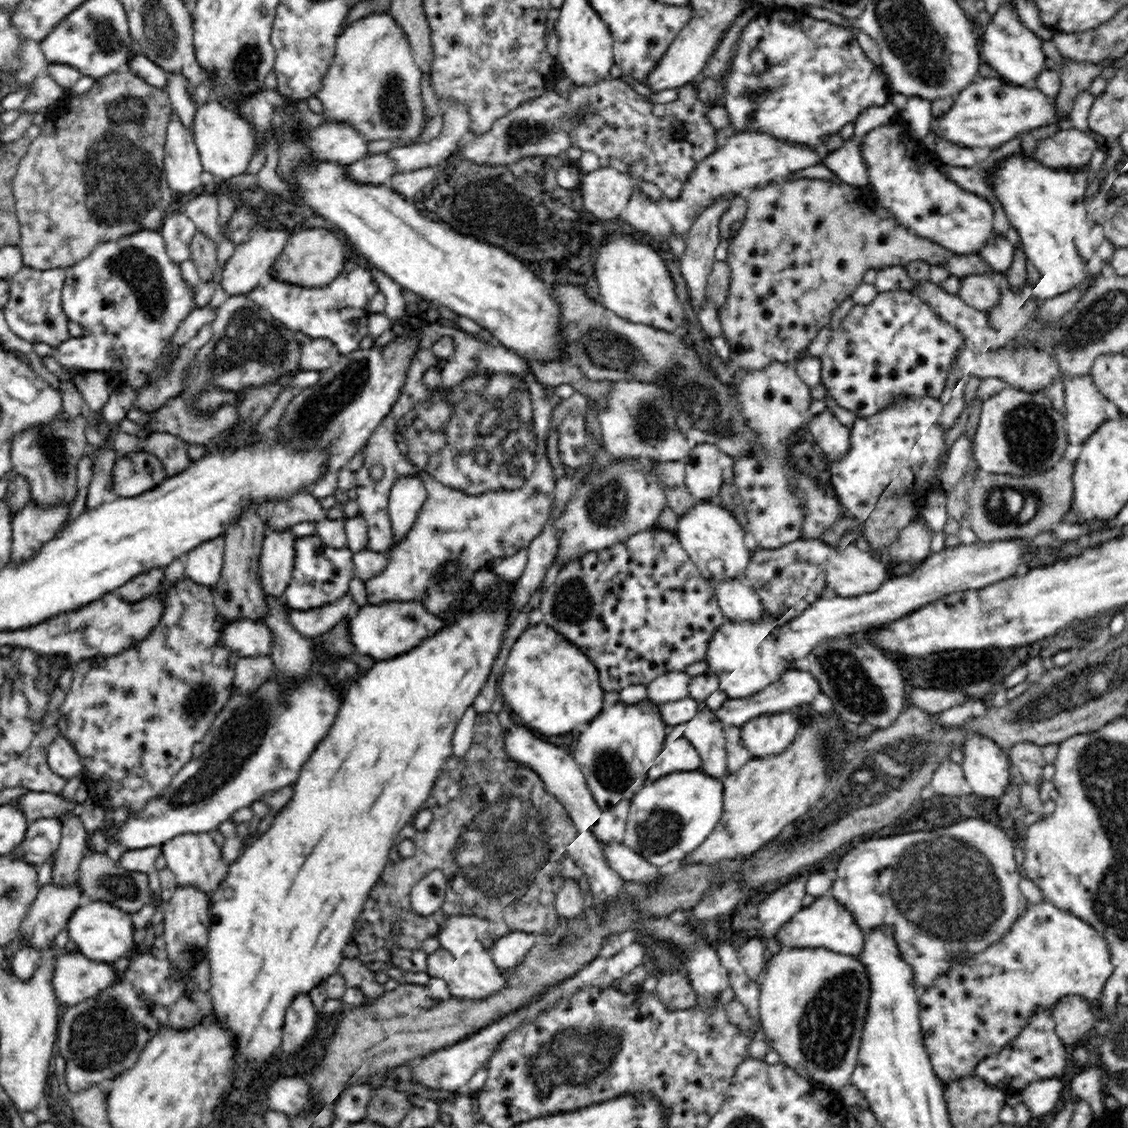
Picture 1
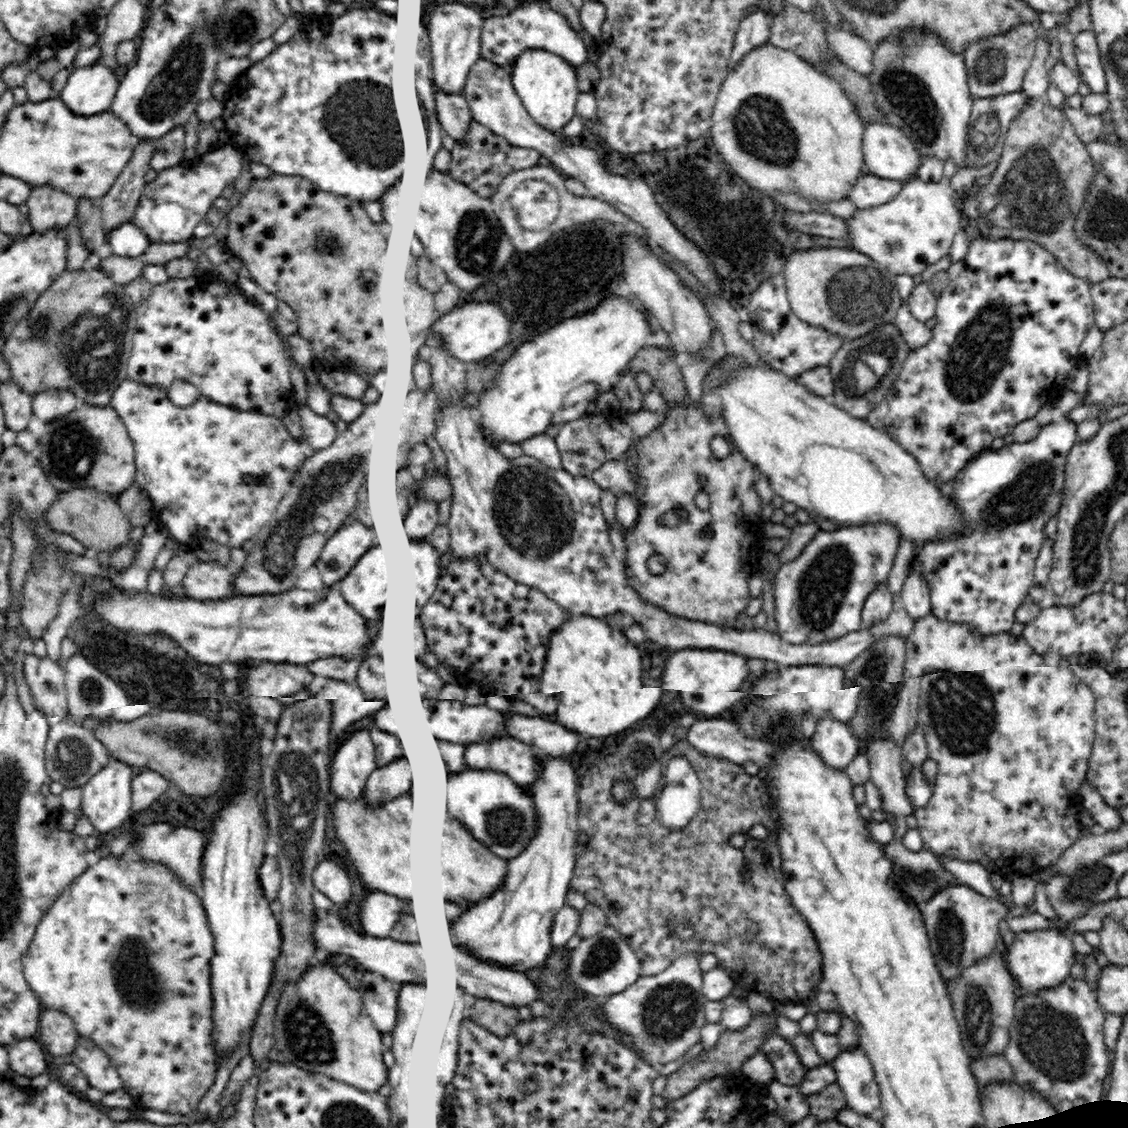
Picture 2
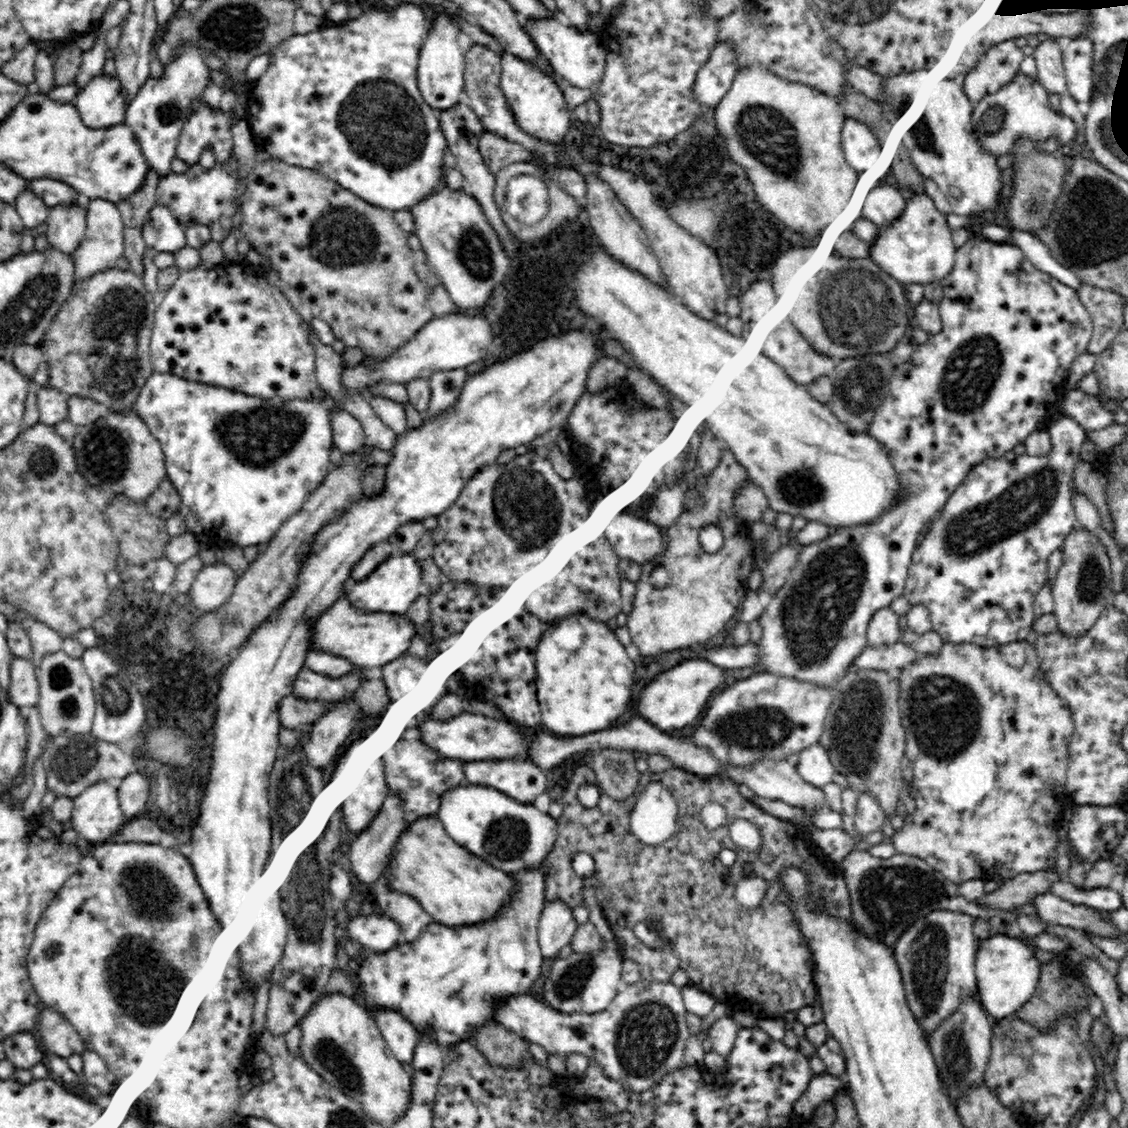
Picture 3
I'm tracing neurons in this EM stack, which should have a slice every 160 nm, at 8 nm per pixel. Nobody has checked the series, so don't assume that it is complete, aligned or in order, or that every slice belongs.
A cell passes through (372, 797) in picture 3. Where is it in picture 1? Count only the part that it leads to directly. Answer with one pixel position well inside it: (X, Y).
(764, 736)

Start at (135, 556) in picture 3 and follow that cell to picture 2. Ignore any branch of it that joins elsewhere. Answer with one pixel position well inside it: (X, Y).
(94, 518)

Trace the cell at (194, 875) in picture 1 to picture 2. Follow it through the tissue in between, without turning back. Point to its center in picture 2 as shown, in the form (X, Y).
(961, 924)

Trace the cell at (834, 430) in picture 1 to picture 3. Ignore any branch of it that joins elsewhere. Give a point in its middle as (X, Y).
(349, 437)

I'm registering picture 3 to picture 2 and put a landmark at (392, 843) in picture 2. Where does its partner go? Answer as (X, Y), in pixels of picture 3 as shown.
(404, 850)

